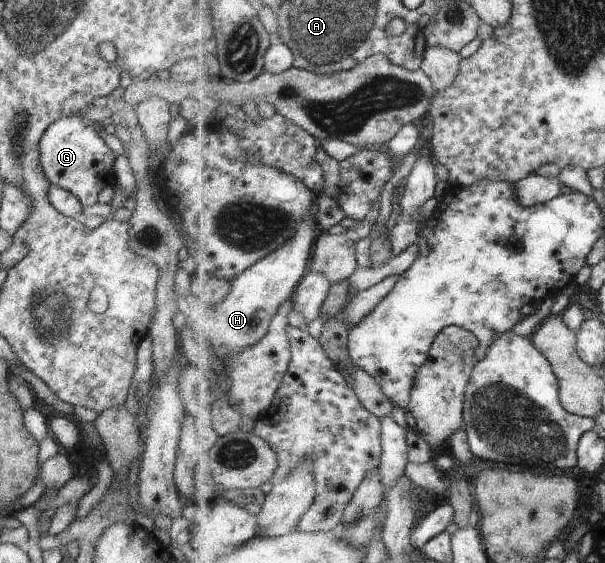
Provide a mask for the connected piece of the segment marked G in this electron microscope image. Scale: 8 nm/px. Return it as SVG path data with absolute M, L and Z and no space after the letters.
M73 114L55 119L38 140L38 159L45 178L51 185L70 192L83 207L95 204L97 194L105 186L115 185L111 170L115 154L105 145L102 137L93 121Z

